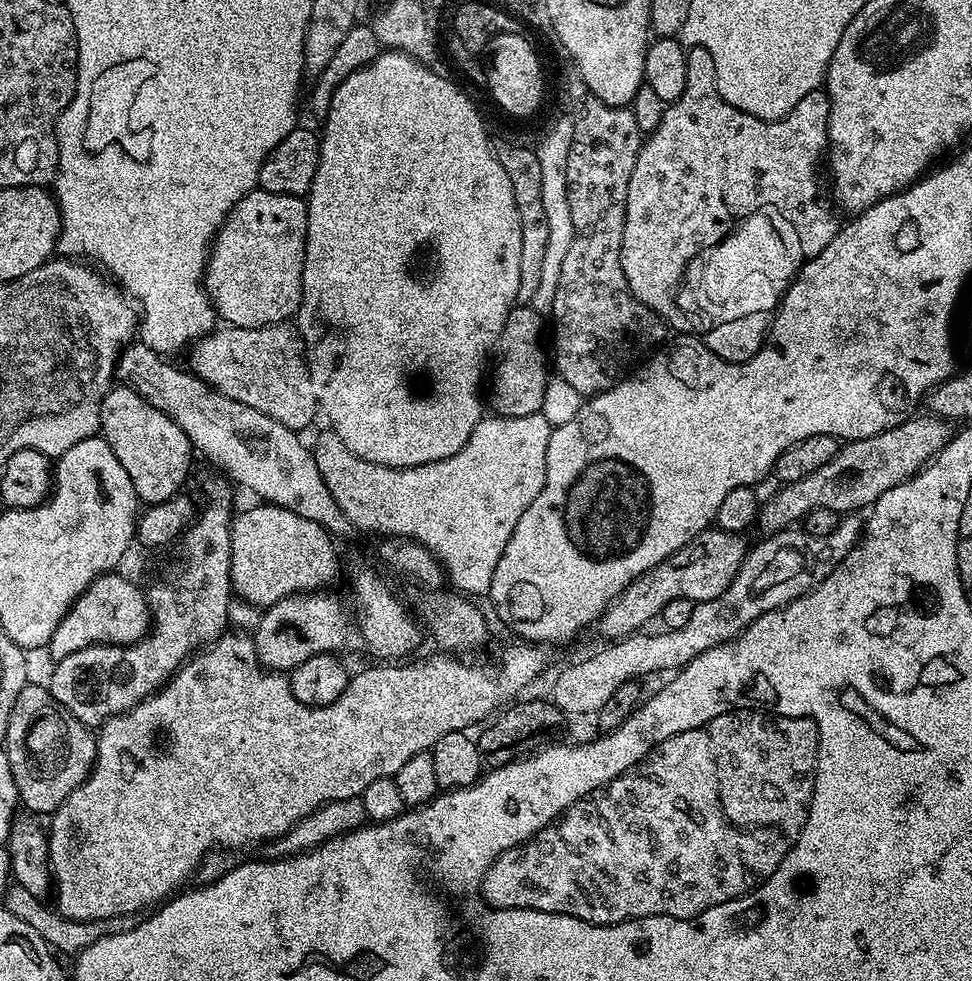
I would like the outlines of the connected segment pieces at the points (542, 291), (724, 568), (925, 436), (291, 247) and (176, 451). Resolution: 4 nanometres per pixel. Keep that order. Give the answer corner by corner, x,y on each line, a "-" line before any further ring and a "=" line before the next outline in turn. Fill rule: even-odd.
564,118
534,148
538,166
542,166
542,206
546,209
547,241
542,261
542,279
538,282
538,291
534,294
531,307
541,314
551,313
554,294
558,290
558,278
562,274
562,261
566,259
566,250
570,250
570,242
574,242
574,222
570,218
570,204
566,194
566,158
570,158
571,141
572,121
=
710,526
704,532
693,538
686,546
679,548
670,558
661,564
655,564
648,572
644,572
618,598
608,603
608,608
600,615
598,628
608,635
609,641
615,642
633,635
660,615
666,602
674,602
674,598
686,598
693,602
713,600
718,598
734,582
740,567
746,559
746,544
739,535
722,532
715,526
=
931,414
920,415
903,420
882,434
847,441
836,456
826,462
826,466
814,470
814,474
806,474
806,478
798,478
798,482
777,487
777,492
760,505
758,528
764,534
783,532
799,525
804,515
815,508
834,510
841,514
860,510
856,508
871,509
876,499
886,494
886,490
894,490
894,486
918,475
952,439
954,432
948,429
951,428
949,421
=
257,190
246,194
236,205
229,210
228,216
224,219
224,225
216,231
215,237
210,245
208,262
204,266
204,290
212,301
217,317
225,325
234,328
265,328
268,324
283,324
291,321
300,309
302,298
302,266
304,265
304,251
306,250
306,230
308,229
308,206
301,197
290,194
274,194
=
113,386
108,391
100,411
100,432
110,446
110,450
114,450
114,454
118,454
118,462
122,462
126,474
130,474
130,482
134,482
136,497
145,505
166,502
183,489
180,487
183,486
184,479
187,478
188,471
192,468
192,456
194,457
192,443
186,438
186,434
182,434
182,430
169,416
162,414
162,410
150,406
150,402
143,400
136,393
135,388

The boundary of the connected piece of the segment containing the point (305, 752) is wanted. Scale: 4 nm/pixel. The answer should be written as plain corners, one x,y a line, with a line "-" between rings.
232,630
218,637
199,652
189,656
183,666
152,696
147,696
128,712
112,716
105,724
99,725
96,736
96,760
92,763
91,774
50,816
52,828
50,824
48,863
54,877
55,911
65,920
97,922
96,920
112,920
115,916
136,912
147,904
157,905
165,898
171,897
181,887
179,884
191,874
210,848
217,845
222,848
242,848
258,840
275,841
277,838
283,838
297,822
324,804
335,800
357,799
364,793
366,786
370,786
370,782
376,781
377,778
387,776
395,778
405,762
410,762
414,754
432,749
438,738
442,738
442,734
463,732
471,729
471,724
479,725
487,721
497,710
515,701
527,684
534,683
543,674
545,649
531,642
512,643
516,644
508,644
501,650
500,661
497,664
467,664
464,661
467,659
457,658
452,654
436,654
440,656
432,656
421,664
384,662
376,666
380,668
364,668
357,676
355,673
349,679
346,690
342,690
338,699
321,708
312,708
309,704
303,704
298,702
298,698
294,698
294,690
290,690
287,675
273,672
260,663
256,653
256,642
251,635
240,630

